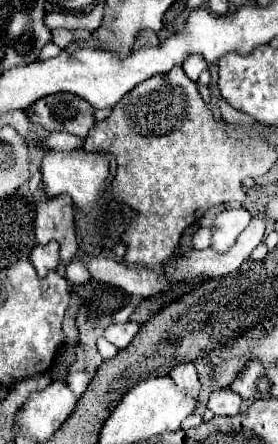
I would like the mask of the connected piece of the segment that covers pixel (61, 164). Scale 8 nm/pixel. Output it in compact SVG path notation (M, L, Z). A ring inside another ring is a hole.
M74 149L74 151L46 151L40 171L42 171L42 181L44 181L44 191L46 195L60 195L68 193L74 201L76 207L86 211L92 217L98 217L98 199L100 199L100 187L108 177L110 161L102 153L86 153L84 149Z

